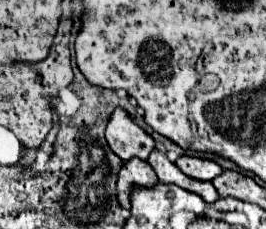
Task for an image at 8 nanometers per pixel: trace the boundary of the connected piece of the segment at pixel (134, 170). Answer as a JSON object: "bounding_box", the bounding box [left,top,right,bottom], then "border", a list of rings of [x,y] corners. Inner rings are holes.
{"bounding_box":[118,159,158,209],"border":[[[130,159],[118,173],[118,203],[130,209],[130,193],[134,187],[156,187],[158,177],[154,169],[142,159]]]}

